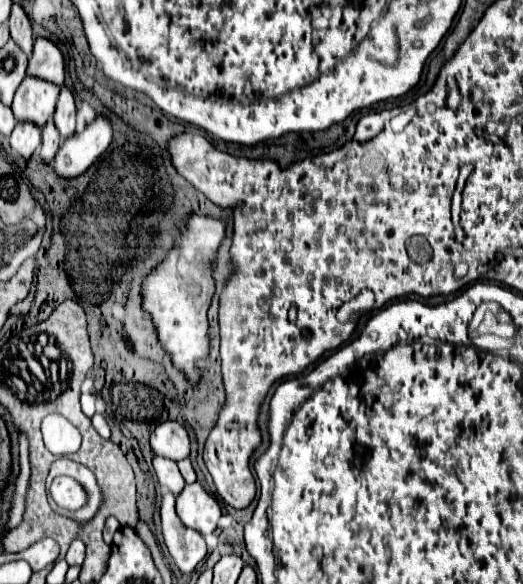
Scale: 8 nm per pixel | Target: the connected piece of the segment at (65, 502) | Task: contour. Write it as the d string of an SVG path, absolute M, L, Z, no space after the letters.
M56 477L50 485L50 495L52 499L70 511L80 509L86 503L86 493L78 485L78 481L70 477Z

